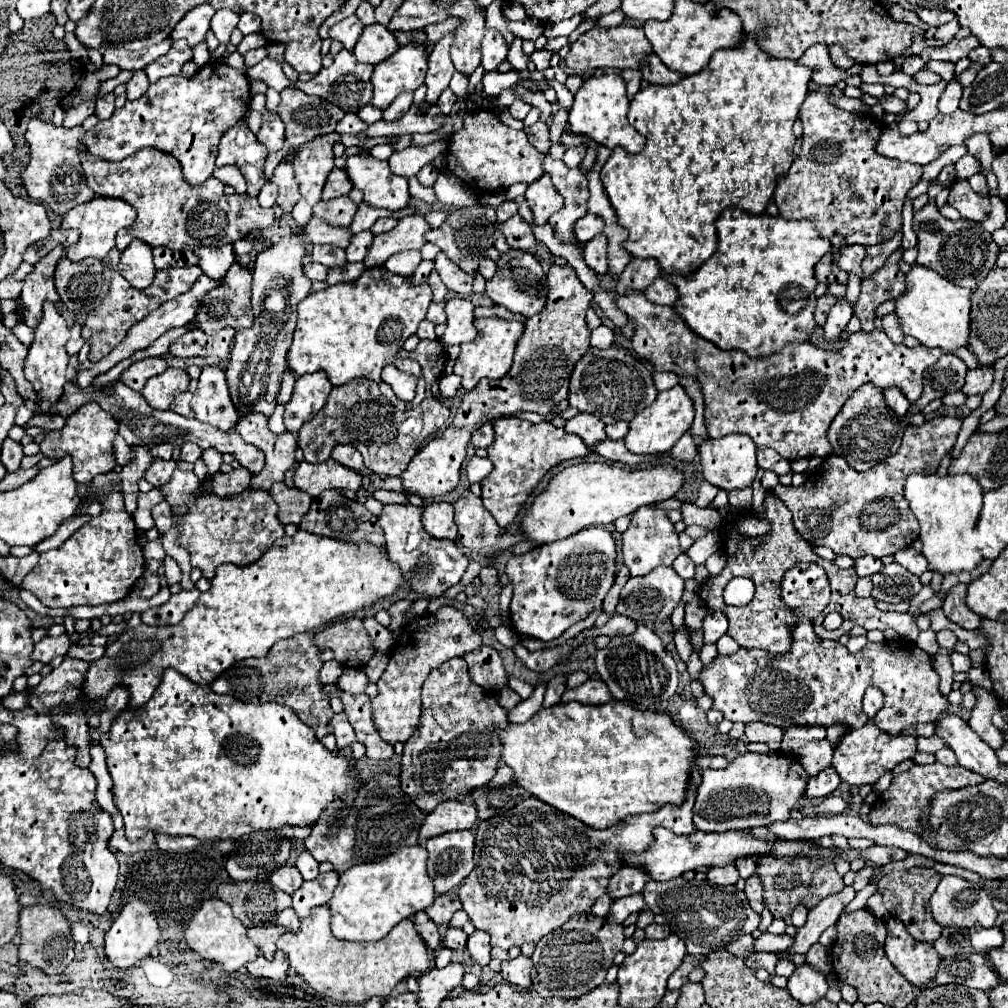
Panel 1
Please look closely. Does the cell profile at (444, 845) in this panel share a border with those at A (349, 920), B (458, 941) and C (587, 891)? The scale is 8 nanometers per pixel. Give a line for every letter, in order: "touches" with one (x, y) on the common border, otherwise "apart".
A: touches (426, 867)
B: apart
C: touches (473, 858)

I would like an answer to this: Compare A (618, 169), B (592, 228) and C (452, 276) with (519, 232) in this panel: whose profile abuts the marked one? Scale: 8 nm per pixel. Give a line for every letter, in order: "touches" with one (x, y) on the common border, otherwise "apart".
A: apart
B: apart
C: apart

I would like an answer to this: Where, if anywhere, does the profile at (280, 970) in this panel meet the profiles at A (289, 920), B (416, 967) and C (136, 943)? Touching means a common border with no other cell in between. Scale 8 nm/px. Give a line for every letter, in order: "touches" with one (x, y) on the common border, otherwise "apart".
A: apart
B: touches (286, 957)
C: apart

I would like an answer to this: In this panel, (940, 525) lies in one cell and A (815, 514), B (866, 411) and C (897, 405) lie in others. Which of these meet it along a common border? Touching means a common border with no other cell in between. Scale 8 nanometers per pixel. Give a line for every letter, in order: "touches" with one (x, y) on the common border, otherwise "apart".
A: touches (908, 502)
B: apart
C: apart

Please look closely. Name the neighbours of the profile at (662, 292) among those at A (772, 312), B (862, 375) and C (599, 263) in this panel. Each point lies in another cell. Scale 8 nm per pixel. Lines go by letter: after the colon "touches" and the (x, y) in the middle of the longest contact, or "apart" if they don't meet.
A: touches (674, 287)
B: touches (654, 303)
C: apart

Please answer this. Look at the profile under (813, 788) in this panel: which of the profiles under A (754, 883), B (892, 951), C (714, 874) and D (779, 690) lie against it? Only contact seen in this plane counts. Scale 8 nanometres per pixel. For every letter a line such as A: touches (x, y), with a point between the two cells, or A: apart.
A: apart
B: apart
C: apart
D: apart

